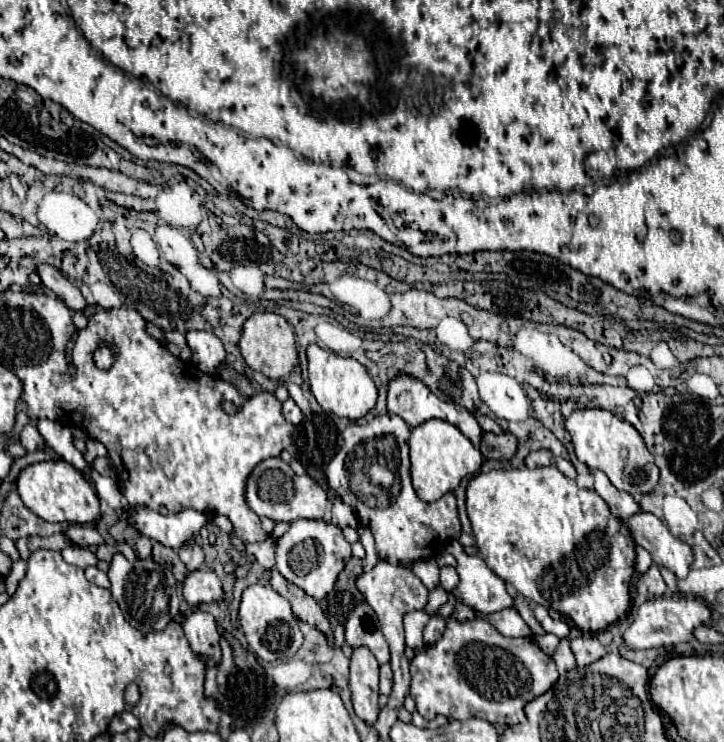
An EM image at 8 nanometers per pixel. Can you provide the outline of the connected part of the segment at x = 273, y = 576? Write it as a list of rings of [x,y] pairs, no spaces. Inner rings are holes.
[[[276,567],[270,569],[270,585],[274,591],[278,591],[292,607],[292,613],[296,619],[300,621],[306,621],[314,627],[318,627],[330,641],[332,641],[332,631],[330,631],[330,625],[328,625],[328,619],[326,615],[322,613],[322,609],[318,609],[318,603],[306,595],[302,589],[298,589],[296,585],[290,585],[280,573]]]

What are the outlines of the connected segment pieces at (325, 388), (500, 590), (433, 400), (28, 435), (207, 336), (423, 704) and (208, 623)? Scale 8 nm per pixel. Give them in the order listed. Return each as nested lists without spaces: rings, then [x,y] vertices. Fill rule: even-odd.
[[[308,345],[306,357],[308,357],[310,389],[324,411],[330,411],[330,413],[336,413],[338,417],[346,417],[354,421],[364,417],[374,407],[378,397],[376,385],[368,375],[366,367],[360,365],[356,359],[330,353],[318,345]]]
[[[464,555],[464,579],[460,579],[456,599],[464,601],[482,615],[516,607],[516,601],[508,593],[504,581],[496,577],[478,555]]]
[[[398,373],[390,381],[388,397],[386,397],[386,407],[388,407],[390,413],[402,417],[410,427],[418,427],[420,423],[424,423],[428,419],[442,419],[442,421],[448,421],[448,423],[456,425],[474,445],[478,445],[478,441],[482,437],[482,429],[480,429],[480,425],[476,423],[474,415],[468,409],[462,409],[460,405],[454,405],[454,403],[448,403],[448,401],[442,401],[420,379],[416,379],[414,375],[408,375],[408,373]]]
[[[26,425],[24,429],[22,429],[22,433],[20,433],[20,441],[22,441],[22,445],[26,447],[26,451],[38,451],[38,449],[46,449],[46,445],[44,445],[44,439],[42,439],[42,435],[38,433],[38,429],[34,427],[34,425]]]
[[[188,331],[186,341],[192,351],[192,363],[200,371],[214,373],[216,367],[224,363],[224,345],[212,331]]]
[[[448,617],[446,623],[448,625],[440,641],[434,647],[424,647],[410,661],[410,695],[416,701],[416,709],[424,719],[432,721],[436,715],[444,715],[448,719],[478,717],[492,725],[518,725],[526,719],[524,705],[546,693],[558,681],[558,669],[554,659],[550,655],[544,655],[534,639],[504,637],[486,619],[460,623]]]
[[[194,611],[182,621],[182,627],[190,647],[194,653],[198,653],[198,657],[220,661],[220,633],[210,613]]]

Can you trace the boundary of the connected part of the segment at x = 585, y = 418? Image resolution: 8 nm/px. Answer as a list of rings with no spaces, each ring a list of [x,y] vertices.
[[[578,409],[566,417],[566,431],[572,435],[578,461],[586,463],[590,471],[604,471],[616,489],[630,495],[652,493],[658,483],[658,467],[652,453],[646,449],[642,435],[630,423],[618,419],[606,409]]]

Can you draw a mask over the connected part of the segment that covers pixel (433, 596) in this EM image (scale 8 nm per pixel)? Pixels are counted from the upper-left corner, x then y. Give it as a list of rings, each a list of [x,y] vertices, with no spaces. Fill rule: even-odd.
[[[436,585],[432,591],[430,591],[430,599],[428,599],[428,605],[426,605],[426,611],[428,613],[436,613],[436,609],[442,605],[442,603],[446,603],[448,601],[448,593],[440,587],[440,585]]]

